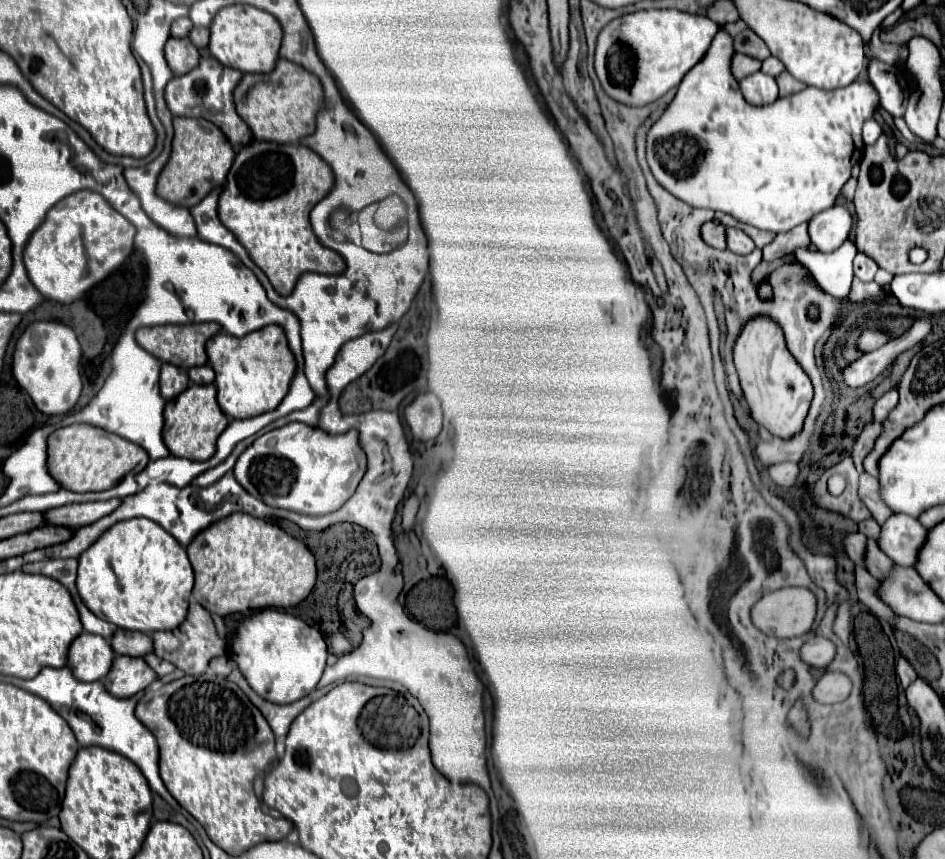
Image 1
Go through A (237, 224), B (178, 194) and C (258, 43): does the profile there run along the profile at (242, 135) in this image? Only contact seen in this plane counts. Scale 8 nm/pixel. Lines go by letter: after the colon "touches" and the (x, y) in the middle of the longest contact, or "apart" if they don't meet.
A: touches (246, 144)
B: touches (212, 123)
C: touches (224, 64)

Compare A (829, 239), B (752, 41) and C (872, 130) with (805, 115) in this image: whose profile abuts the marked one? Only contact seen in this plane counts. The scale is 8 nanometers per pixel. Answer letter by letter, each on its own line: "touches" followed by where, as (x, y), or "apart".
A: touches (821, 211)
B: touches (733, 45)
C: touches (862, 130)

